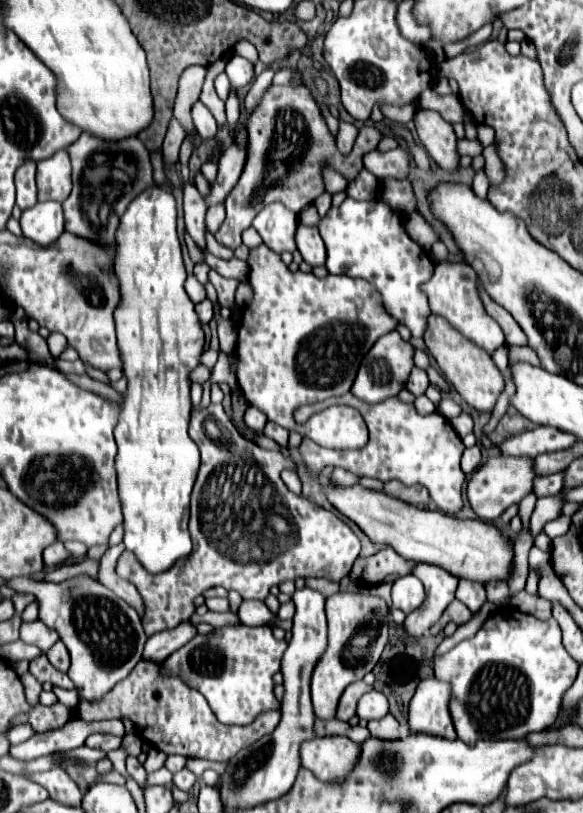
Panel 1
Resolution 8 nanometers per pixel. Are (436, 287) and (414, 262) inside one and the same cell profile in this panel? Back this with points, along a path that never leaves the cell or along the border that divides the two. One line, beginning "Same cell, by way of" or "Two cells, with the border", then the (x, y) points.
Two cells, with the border (431, 314), (427, 297), (421, 290), (421, 286), (432, 278), (435, 264)

